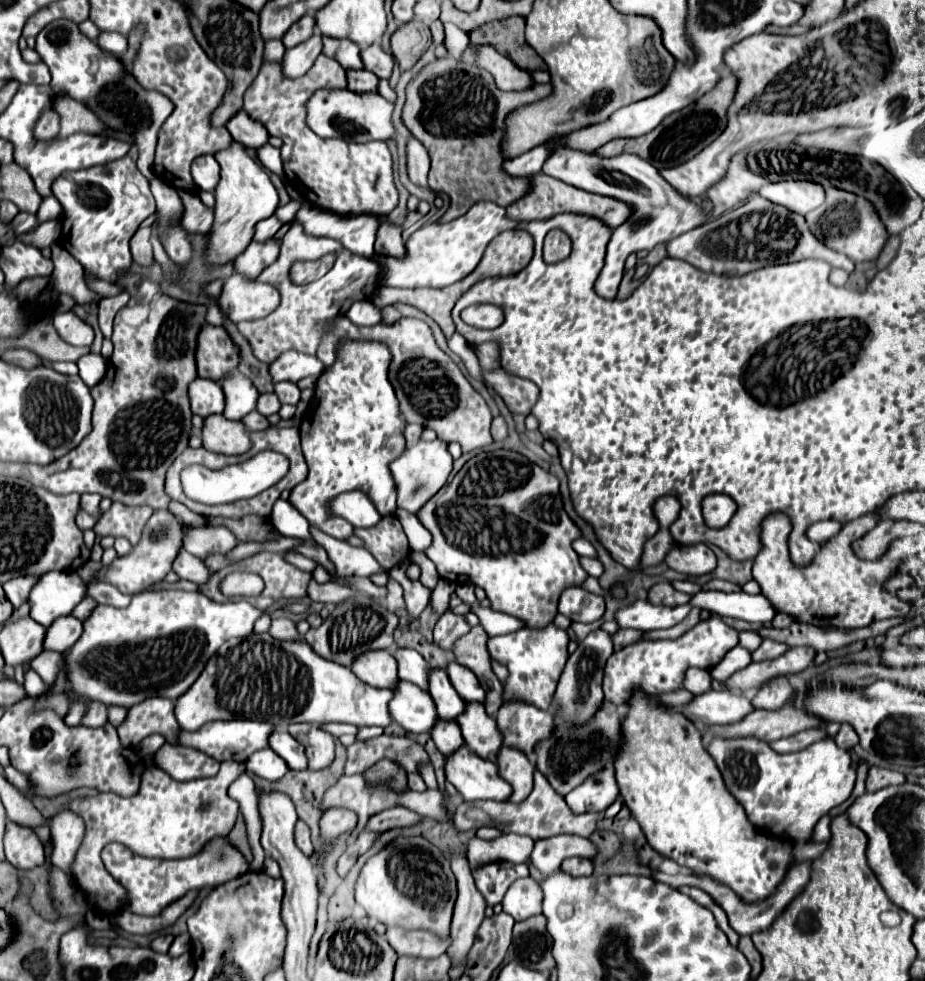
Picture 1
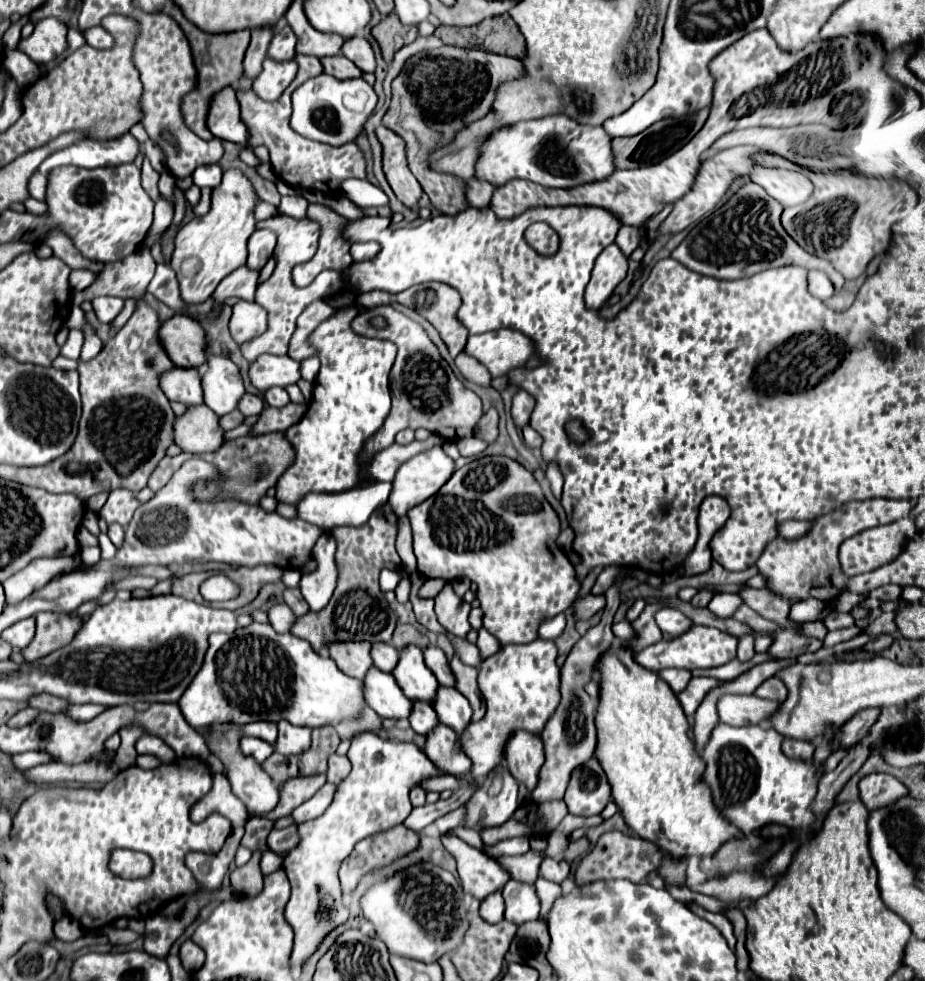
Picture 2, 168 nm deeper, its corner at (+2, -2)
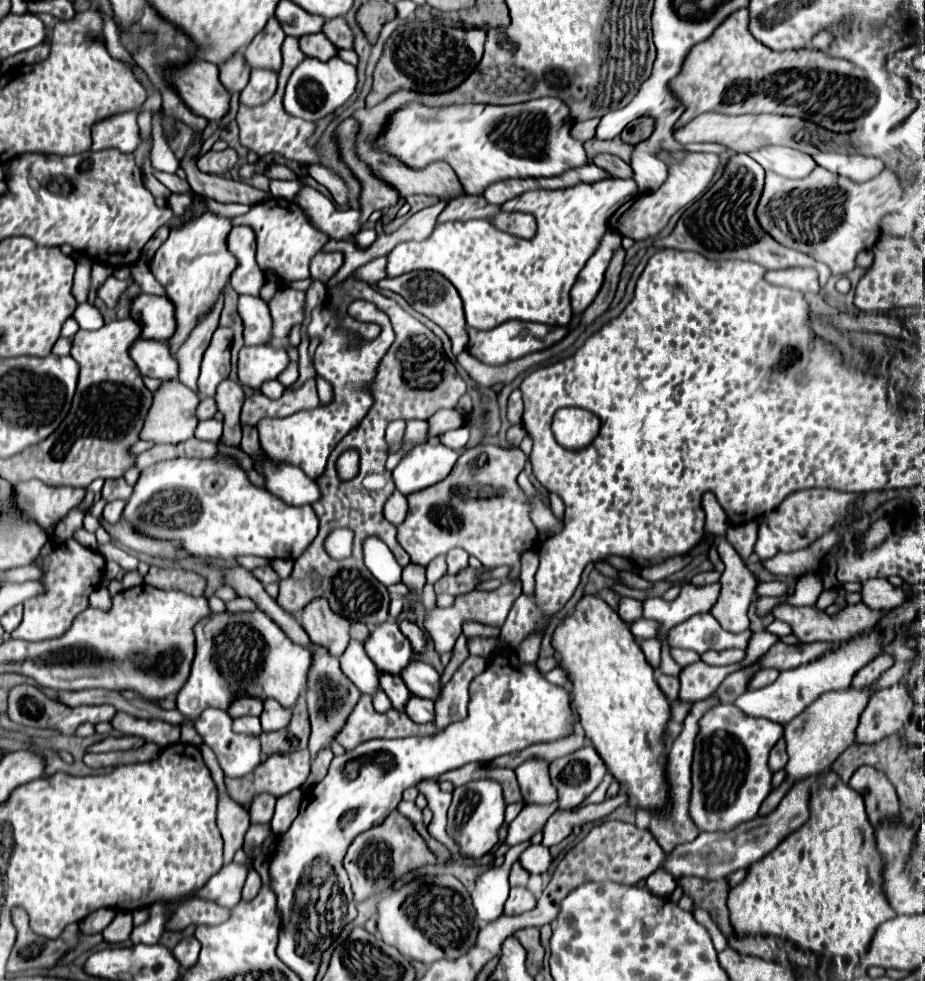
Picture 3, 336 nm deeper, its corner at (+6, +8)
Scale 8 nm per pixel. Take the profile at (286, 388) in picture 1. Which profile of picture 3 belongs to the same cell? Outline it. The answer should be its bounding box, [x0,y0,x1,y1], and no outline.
[260,380,284,398]

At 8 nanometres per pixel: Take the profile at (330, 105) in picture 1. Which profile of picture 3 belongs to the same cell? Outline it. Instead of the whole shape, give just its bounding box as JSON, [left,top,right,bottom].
[284,56,358,122]

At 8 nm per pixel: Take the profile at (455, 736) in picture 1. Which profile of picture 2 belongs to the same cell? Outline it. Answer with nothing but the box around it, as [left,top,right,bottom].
[408,702,438,736]

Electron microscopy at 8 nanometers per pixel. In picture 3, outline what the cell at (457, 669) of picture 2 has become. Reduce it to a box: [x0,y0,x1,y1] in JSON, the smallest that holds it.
[436,658,486,728]

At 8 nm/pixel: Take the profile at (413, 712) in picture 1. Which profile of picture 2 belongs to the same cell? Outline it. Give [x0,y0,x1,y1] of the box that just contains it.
[362,670,412,718]

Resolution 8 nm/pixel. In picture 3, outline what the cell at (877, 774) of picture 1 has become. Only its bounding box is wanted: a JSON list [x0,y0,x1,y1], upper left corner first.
[850,766,898,826]

